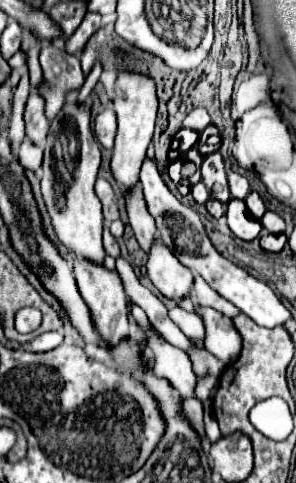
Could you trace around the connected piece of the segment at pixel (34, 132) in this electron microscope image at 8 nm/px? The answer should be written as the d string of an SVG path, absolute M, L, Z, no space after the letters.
M36 88L30 90L24 120L26 120L26 136L28 140L34 140L34 144L44 144L48 134L48 118L44 114L44 96L38 94Z

